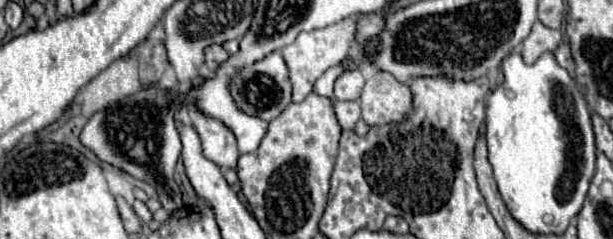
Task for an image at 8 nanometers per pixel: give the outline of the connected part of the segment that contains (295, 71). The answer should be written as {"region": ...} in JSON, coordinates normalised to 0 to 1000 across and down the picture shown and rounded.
{"region":[[[582,67],[560,75],[550,100],[507,126],[507,134],[491,134],[485,167],[465,201],[458,201],[458,226],[471,276],[475,301],[475,343],[478,343],[478,427],[491,427],[507,377],[514,335],[540,276],[550,276],[573,201],[573,176],[579,176],[579,134],[582,134]]]}

